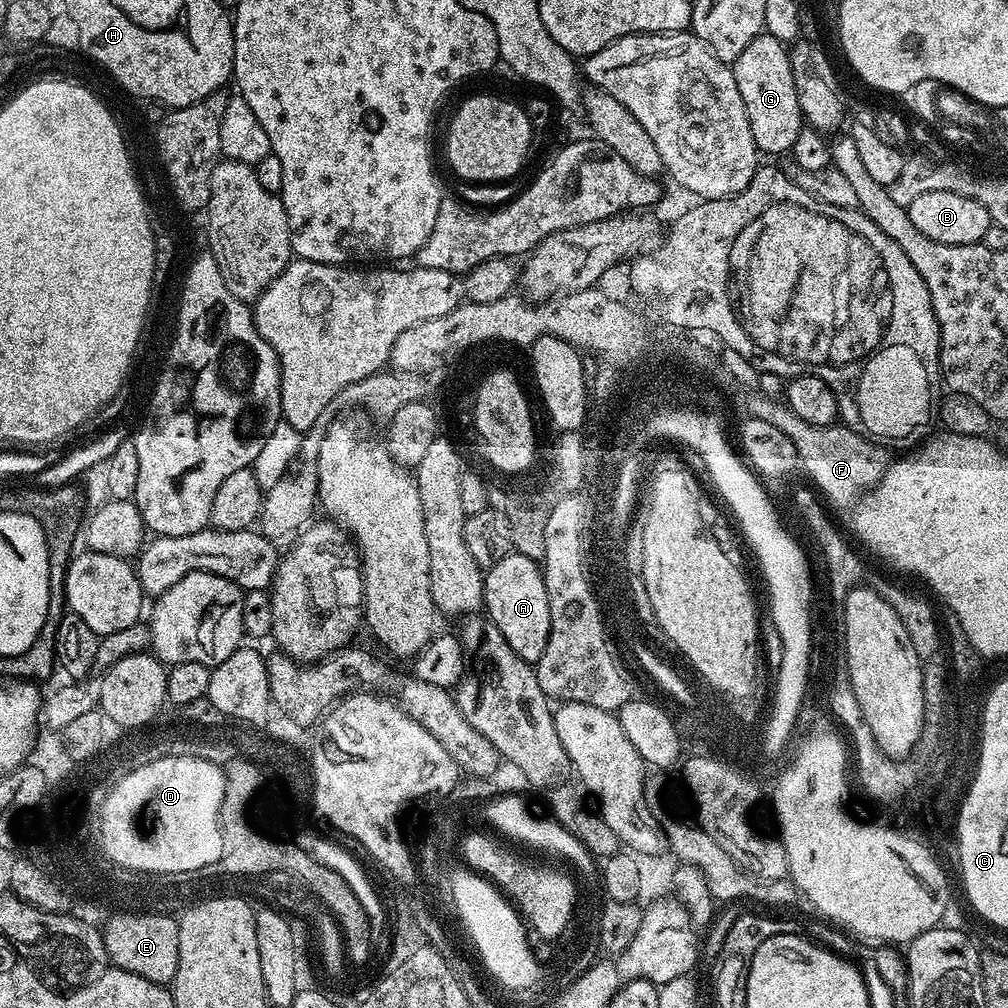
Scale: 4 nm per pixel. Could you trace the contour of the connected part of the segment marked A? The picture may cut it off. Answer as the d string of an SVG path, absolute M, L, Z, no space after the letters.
M514 550L487 569L484 572L482 608L487 619L491 620L494 626L498 626L502 638L510 642L510 650L514 650L514 654L529 662L539 660L548 641L548 631L552 623L544 572L535 559Z

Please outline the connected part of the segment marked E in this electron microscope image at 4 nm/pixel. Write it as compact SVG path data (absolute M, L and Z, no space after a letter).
M117 911L102 924L102 935L111 967L138 974L155 984L171 985L178 970L178 920L151 912Z

